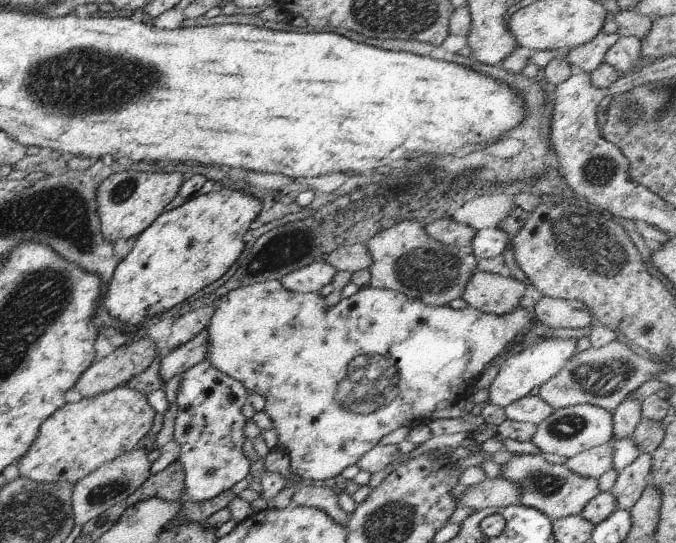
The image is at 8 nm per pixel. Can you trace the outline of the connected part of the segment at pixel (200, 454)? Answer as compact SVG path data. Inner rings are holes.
M207 359L181 375L182 382L176 392L178 412L174 440L185 473L184 500L198 504L231 490L234 484L252 473L252 464L243 452L243 445L249 441L243 434L248 419L240 412L249 401L246 388L238 380L217 370Z

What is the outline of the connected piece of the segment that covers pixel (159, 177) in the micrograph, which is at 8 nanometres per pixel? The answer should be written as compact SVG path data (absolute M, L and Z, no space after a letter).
M133 169L114 173L97 188L97 218L100 222L101 236L108 242L116 244L118 240L134 238L144 231L173 200L184 182L180 172L139 172Z

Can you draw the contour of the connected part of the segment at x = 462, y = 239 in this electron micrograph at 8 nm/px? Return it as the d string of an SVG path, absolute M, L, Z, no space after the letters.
M442 218L427 225L425 232L438 243L442 245L451 245L454 247L468 247L473 235L477 230L460 224L452 218Z

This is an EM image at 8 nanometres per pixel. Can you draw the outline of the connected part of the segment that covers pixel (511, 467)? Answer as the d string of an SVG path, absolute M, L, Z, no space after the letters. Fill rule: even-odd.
M542 452L536 455L515 455L515 458L504 464L503 472L498 477L518 482L521 487L519 503L542 512L552 522L569 515L580 516L584 506L601 492L598 479L573 474L563 465L552 465L543 458Z

